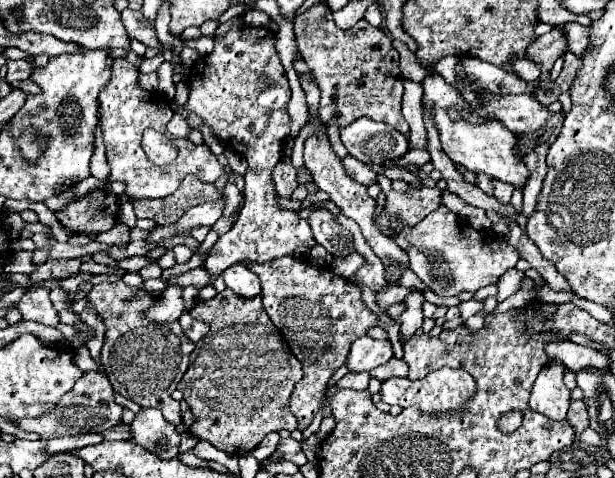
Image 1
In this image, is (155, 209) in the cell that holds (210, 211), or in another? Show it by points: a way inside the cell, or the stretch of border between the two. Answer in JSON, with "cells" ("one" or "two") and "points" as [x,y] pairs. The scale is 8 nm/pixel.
{"cells":"two","points":[[157,226],[174,224],[193,206],[215,201],[224,196]]}

